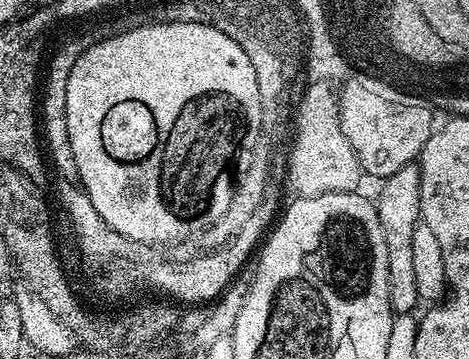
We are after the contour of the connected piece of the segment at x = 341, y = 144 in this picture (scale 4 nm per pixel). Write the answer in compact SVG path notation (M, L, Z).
M308 84L295 107L295 133L287 155L287 186L302 198L347 194L358 189L363 171L337 119L338 95L330 84Z

